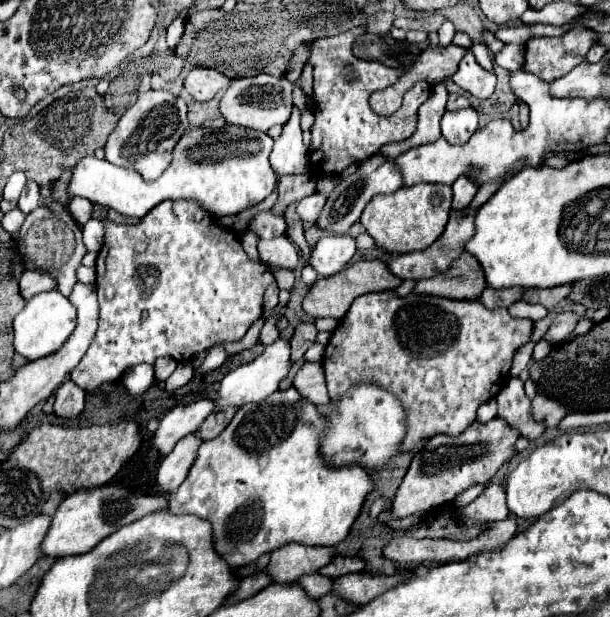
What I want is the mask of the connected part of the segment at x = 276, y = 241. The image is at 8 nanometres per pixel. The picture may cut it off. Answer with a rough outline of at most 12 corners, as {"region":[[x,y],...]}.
{"region":[[287,236],[259,240],[267,266],[295,270],[299,250]]}

